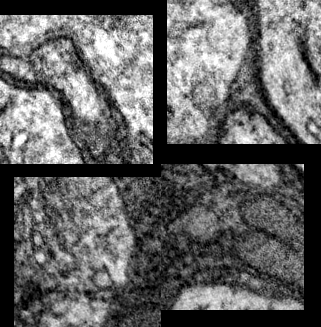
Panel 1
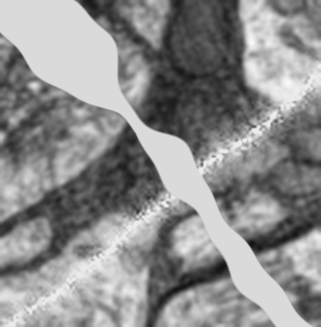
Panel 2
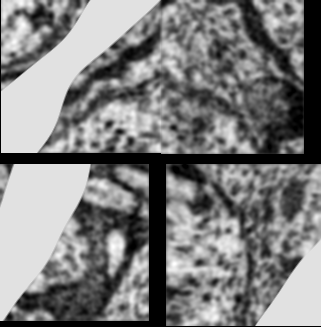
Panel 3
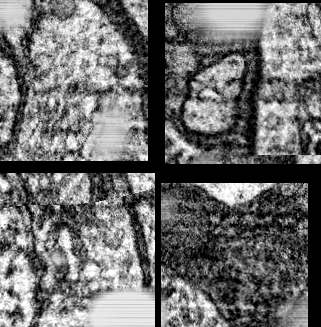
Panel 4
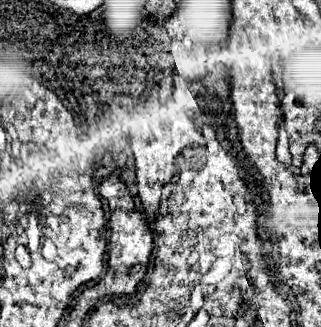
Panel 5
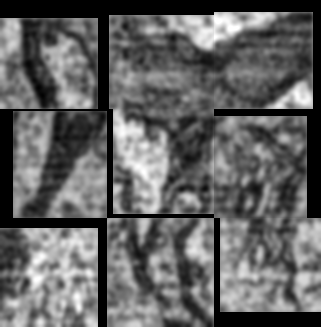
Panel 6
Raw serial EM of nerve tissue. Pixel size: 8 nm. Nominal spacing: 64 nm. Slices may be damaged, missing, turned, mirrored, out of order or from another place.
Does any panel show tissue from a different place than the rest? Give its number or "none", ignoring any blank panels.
3

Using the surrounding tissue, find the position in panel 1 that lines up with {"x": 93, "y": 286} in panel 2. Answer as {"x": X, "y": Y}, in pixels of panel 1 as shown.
{"x": 176, "y": 41}

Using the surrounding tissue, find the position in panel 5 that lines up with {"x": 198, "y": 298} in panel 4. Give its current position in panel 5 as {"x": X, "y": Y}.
{"x": 47, "y": 101}

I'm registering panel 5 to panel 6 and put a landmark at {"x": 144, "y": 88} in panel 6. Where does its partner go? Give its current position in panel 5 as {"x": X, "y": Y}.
{"x": 141, "y": 50}

